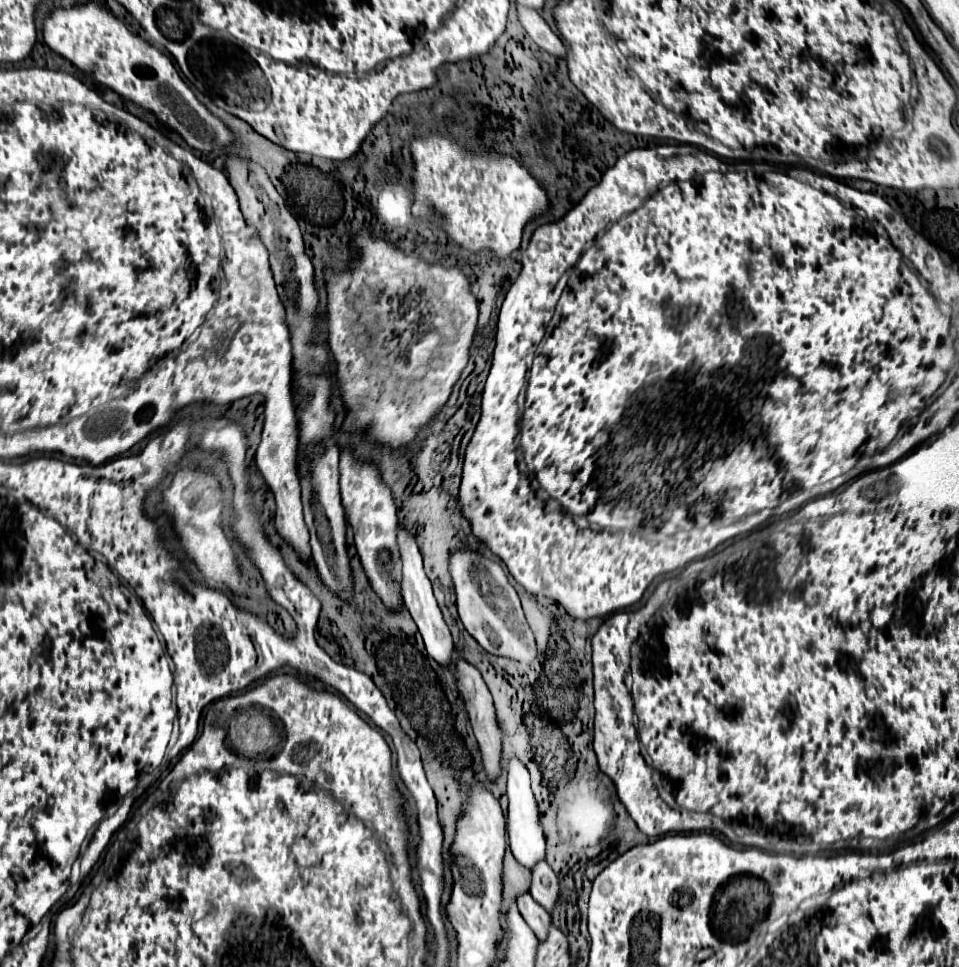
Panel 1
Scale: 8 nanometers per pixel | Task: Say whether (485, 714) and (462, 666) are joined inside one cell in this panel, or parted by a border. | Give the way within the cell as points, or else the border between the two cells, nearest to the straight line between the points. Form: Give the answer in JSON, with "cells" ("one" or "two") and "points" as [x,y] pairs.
{"cells":"one","points":[[477,681]]}

